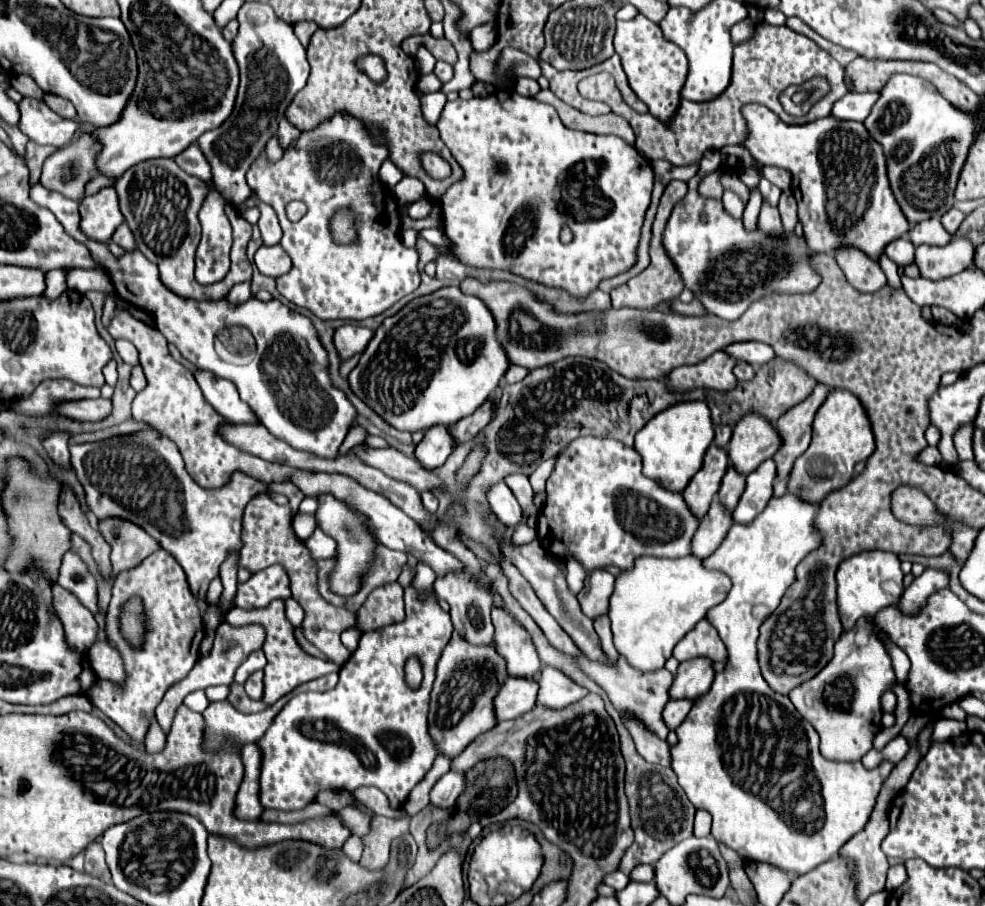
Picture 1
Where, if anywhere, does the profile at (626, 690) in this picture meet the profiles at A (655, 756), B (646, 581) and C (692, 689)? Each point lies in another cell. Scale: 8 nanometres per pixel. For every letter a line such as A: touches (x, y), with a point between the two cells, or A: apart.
A: touches (645, 723)
B: touches (635, 668)
C: touches (669, 688)

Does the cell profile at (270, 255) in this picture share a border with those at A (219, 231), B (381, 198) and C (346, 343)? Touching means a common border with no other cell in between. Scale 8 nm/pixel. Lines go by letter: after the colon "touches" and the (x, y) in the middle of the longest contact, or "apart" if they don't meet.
A: apart
B: touches (290, 260)
C: apart

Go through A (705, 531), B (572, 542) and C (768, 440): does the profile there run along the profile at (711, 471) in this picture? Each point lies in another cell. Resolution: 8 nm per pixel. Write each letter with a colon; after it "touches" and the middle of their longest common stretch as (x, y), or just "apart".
A: touches (709, 508)
B: touches (689, 508)
C: touches (727, 456)

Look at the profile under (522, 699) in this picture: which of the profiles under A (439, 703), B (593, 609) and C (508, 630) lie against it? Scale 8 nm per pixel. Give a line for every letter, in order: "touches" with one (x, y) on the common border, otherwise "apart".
A: touches (491, 701)
B: apart
C: touches (522, 678)

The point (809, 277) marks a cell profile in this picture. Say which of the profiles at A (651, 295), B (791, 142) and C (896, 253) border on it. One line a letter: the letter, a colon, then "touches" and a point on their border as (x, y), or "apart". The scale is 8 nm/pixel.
A: touches (665, 244)
B: touches (806, 244)
C: apart

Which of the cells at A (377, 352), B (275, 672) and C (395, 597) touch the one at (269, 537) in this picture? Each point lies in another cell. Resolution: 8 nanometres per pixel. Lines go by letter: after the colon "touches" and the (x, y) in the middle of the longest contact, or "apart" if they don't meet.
A: apart
B: touches (332, 661)
C: touches (355, 619)

